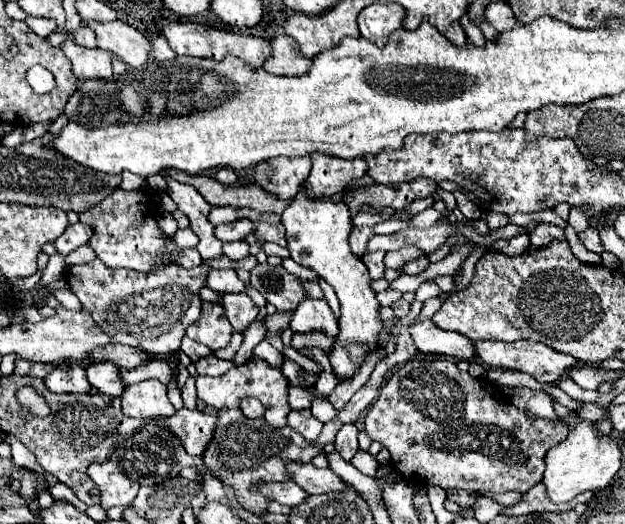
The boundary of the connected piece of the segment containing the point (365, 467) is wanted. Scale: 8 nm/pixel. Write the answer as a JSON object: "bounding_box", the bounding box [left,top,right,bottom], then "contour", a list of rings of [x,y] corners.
{"bounding_box":[351,451,379,477],"contour":[[[359,451],[359,453],[351,459],[351,463],[353,463],[361,473],[365,473],[365,475],[369,475],[369,477],[375,477],[375,473],[377,473],[377,469],[379,469],[377,457],[373,457],[373,455],[367,453],[367,451]]]}

